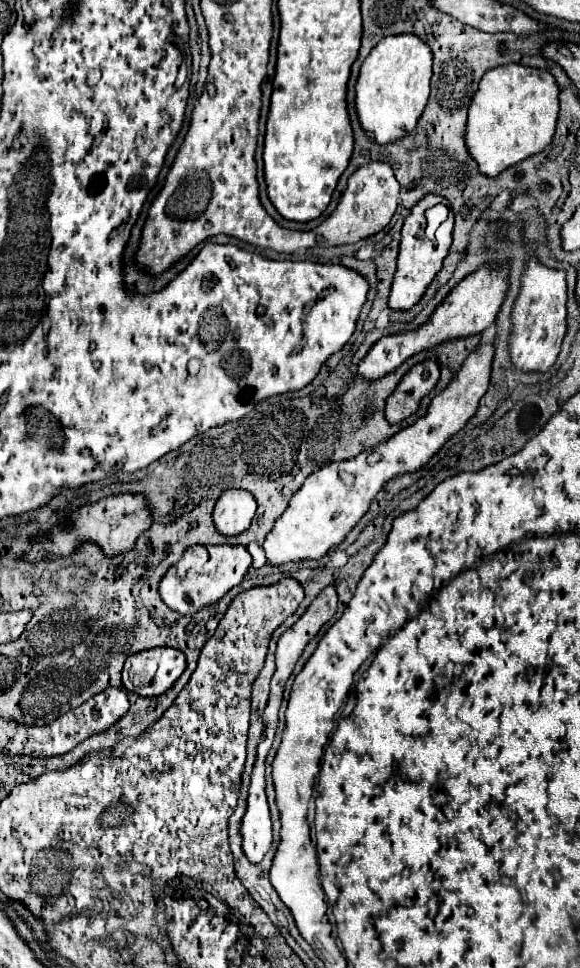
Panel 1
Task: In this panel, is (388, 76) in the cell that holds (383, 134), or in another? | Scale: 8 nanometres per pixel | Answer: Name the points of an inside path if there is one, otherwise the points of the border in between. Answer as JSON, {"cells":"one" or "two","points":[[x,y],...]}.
{"cells":"one","points":[[385,105]]}

